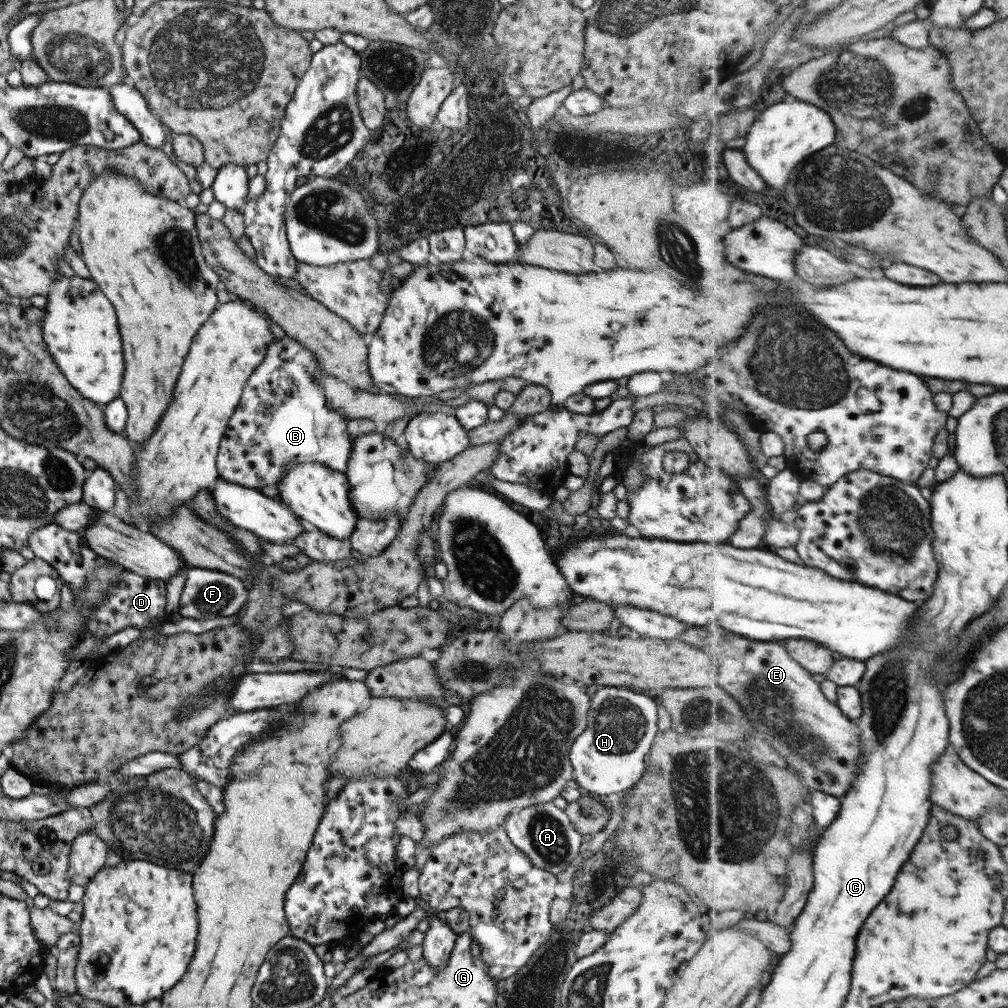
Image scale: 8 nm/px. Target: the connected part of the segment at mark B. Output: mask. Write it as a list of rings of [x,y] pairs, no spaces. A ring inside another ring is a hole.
[[[286,335],[284,340],[276,340],[270,342],[266,349],[266,356],[264,360],[254,369],[254,372],[248,377],[245,387],[243,388],[240,402],[234,409],[232,416],[230,417],[225,436],[220,441],[218,458],[216,458],[216,467],[219,477],[224,481],[231,482],[233,484],[244,485],[250,489],[261,490],[265,486],[276,486],[278,482],[284,479],[286,473],[292,471],[292,467],[296,467],[296,464],[302,464],[306,462],[320,463],[328,467],[330,470],[338,471],[340,473],[346,473],[346,464],[348,464],[348,457],[353,449],[353,439],[350,434],[346,431],[346,426],[351,418],[348,418],[344,413],[339,410],[332,410],[327,407],[324,390],[319,385],[319,370],[321,366],[315,357],[315,354],[308,350],[303,344],[298,341],[290,340],[289,336]]]

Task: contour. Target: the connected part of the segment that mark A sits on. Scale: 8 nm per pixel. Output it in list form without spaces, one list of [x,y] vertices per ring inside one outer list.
[[[541,802],[509,814],[503,826],[512,844],[531,860],[531,864],[557,875],[572,866],[583,843],[582,835],[570,822],[565,810],[552,802]]]

